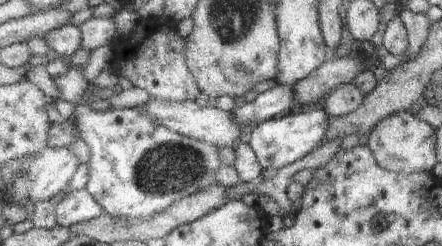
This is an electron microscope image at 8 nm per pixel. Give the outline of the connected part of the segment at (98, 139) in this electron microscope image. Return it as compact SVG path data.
M69 66L64 75L53 78L56 89L59 90L60 98L74 105L73 116L78 131L92 150L92 157L88 164L88 183L85 188L96 197L105 212L111 214L111 216L147 219L150 216L167 211L172 204L179 203L186 196L197 191L203 191L204 188L217 183L216 172L219 171L222 164L219 160L217 146L213 143L206 143L176 133L173 129L157 123L141 108L121 109L110 107L109 110L104 112L93 110L83 95L85 84L88 83L83 67Z

